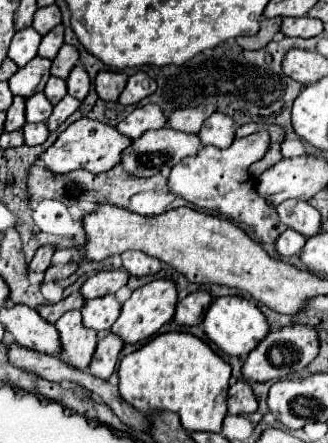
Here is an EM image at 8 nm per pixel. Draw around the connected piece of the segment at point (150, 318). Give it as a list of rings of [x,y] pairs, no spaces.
[[[153,280],[141,288],[137,288],[131,298],[123,304],[119,318],[111,326],[111,332],[117,334],[125,344],[137,344],[145,338],[151,338],[159,332],[159,328],[173,318],[177,304],[177,288],[169,280]]]

